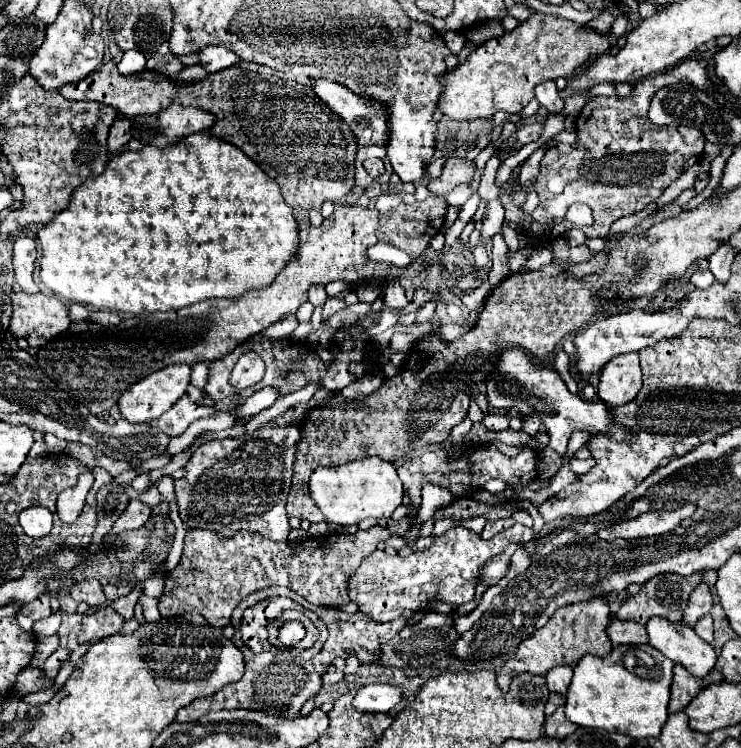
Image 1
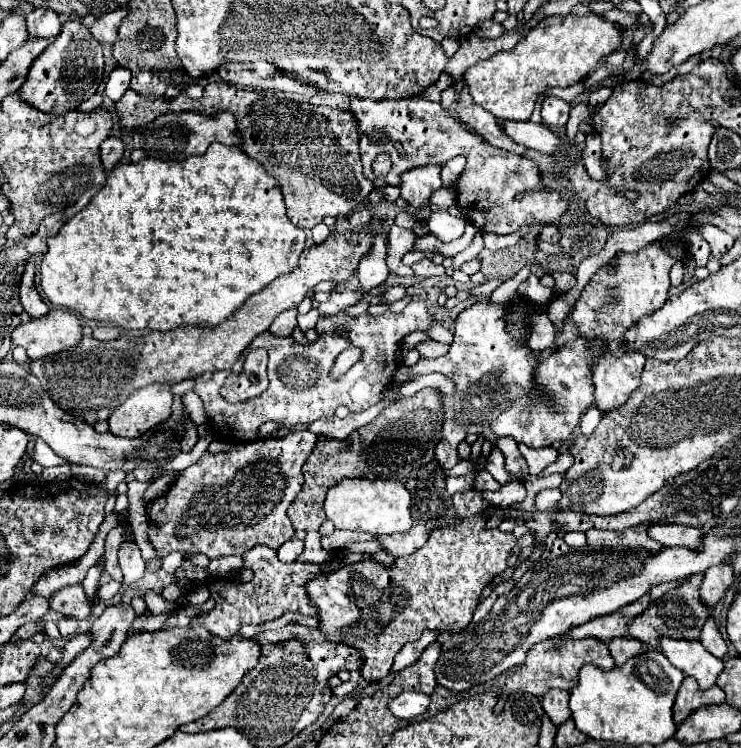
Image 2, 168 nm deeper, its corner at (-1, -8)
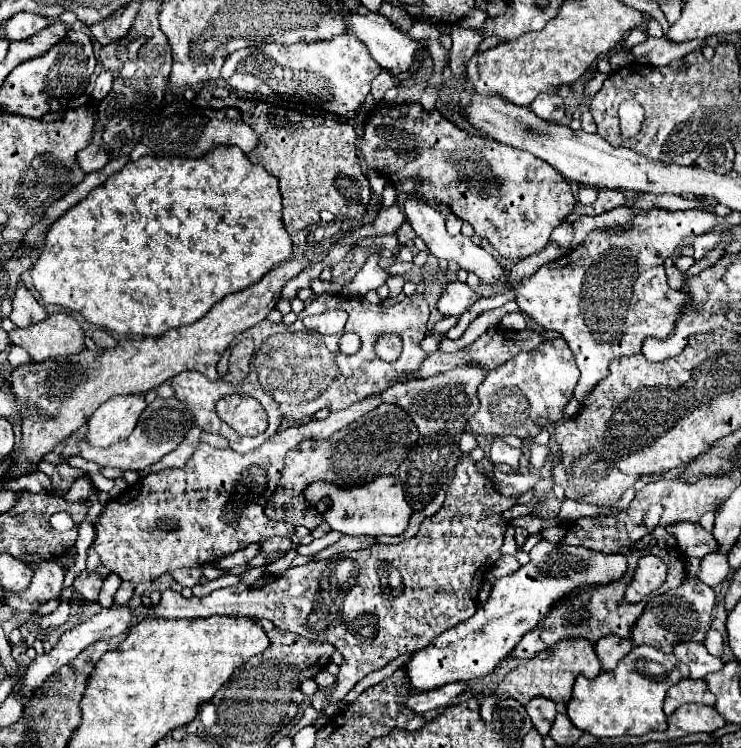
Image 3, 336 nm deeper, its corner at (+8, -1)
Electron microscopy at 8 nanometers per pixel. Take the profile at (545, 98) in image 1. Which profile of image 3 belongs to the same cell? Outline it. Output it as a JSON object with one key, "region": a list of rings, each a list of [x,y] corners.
{"region":[[[542,93],[542,95],[538,95],[538,97],[532,101],[530,109],[532,109],[538,117],[542,117],[544,121],[554,121],[554,123],[558,123],[558,121],[564,117],[562,99],[560,99],[558,95],[554,95],[554,93]]]}

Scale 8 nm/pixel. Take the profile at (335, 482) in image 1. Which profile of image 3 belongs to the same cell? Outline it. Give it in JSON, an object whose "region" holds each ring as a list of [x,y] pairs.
{"region":[[[380,475],[372,483],[354,489],[338,489],[326,481],[314,483],[306,489],[306,501],[310,501],[310,505],[316,505],[322,499],[330,501],[330,507],[322,513],[324,521],[344,535],[400,535],[408,527],[412,515],[404,489],[394,475]]]}

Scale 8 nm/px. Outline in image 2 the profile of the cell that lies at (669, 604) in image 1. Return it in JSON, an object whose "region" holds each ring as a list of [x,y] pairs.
{"region":[[[693,574],[683,586],[671,590],[669,594],[665,594],[661,600],[653,602],[643,614],[639,614],[631,624],[629,624],[629,636],[633,636],[635,640],[645,642],[649,648],[653,650],[661,650],[659,640],[663,636],[667,638],[677,638],[677,640],[699,640],[701,628],[703,624],[713,618],[713,610],[707,608],[703,604],[703,600],[699,598],[699,588],[703,582],[703,574]]]}

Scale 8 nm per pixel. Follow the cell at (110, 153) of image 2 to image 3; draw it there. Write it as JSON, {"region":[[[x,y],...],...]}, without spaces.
{"region":[[[90,143],[86,149],[78,153],[78,163],[84,173],[94,173],[94,171],[100,171],[108,163],[108,153],[104,147]]]}

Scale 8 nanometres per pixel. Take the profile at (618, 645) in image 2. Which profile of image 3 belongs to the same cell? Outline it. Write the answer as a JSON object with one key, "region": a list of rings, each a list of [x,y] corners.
{"region":[[[602,637],[602,641],[596,641],[596,653],[598,659],[602,661],[602,671],[614,669],[618,661],[634,647],[632,639],[622,639],[622,637]]]}

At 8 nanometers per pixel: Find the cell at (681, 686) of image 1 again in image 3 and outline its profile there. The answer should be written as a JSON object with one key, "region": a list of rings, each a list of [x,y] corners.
{"region":[[[682,679],[678,685],[672,685],[666,693],[664,701],[664,713],[670,717],[680,705],[684,703],[702,703],[702,705],[714,705],[716,697],[710,693],[704,679]]]}

